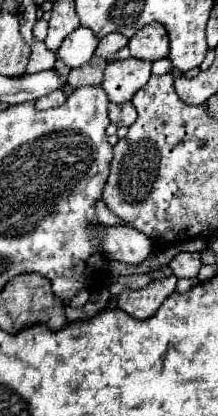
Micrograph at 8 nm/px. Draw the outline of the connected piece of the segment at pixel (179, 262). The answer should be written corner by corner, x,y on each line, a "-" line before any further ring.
179,252
171,260
169,268
177,278
197,278
197,272
201,268
201,254
199,252

